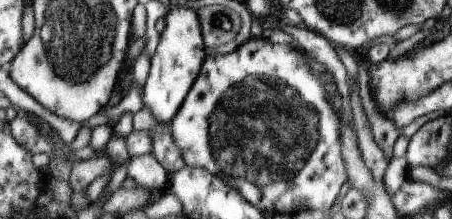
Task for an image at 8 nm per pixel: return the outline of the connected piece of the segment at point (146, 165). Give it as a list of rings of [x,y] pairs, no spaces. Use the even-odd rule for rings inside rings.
[[[153,154],[131,157],[131,162],[127,164],[127,177],[132,178],[138,188],[157,194],[162,193],[169,184],[169,174]]]

